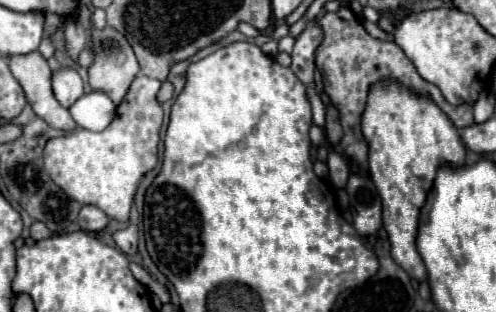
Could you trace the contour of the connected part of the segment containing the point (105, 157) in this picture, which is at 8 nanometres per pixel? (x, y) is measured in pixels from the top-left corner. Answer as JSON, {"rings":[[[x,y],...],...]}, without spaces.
{"rings":[[[139,74],[123,102],[117,106],[113,122],[101,130],[73,130],[61,138],[51,138],[45,146],[45,172],[79,204],[93,204],[117,222],[129,222],[135,192],[141,178],[157,166],[159,136],[163,126],[163,106],[157,100],[159,80]]]}

